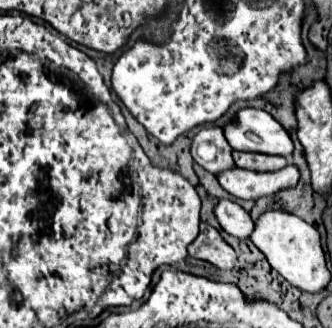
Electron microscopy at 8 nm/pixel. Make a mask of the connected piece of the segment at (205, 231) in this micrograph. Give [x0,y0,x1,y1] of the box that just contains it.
[188,223,238,269]

